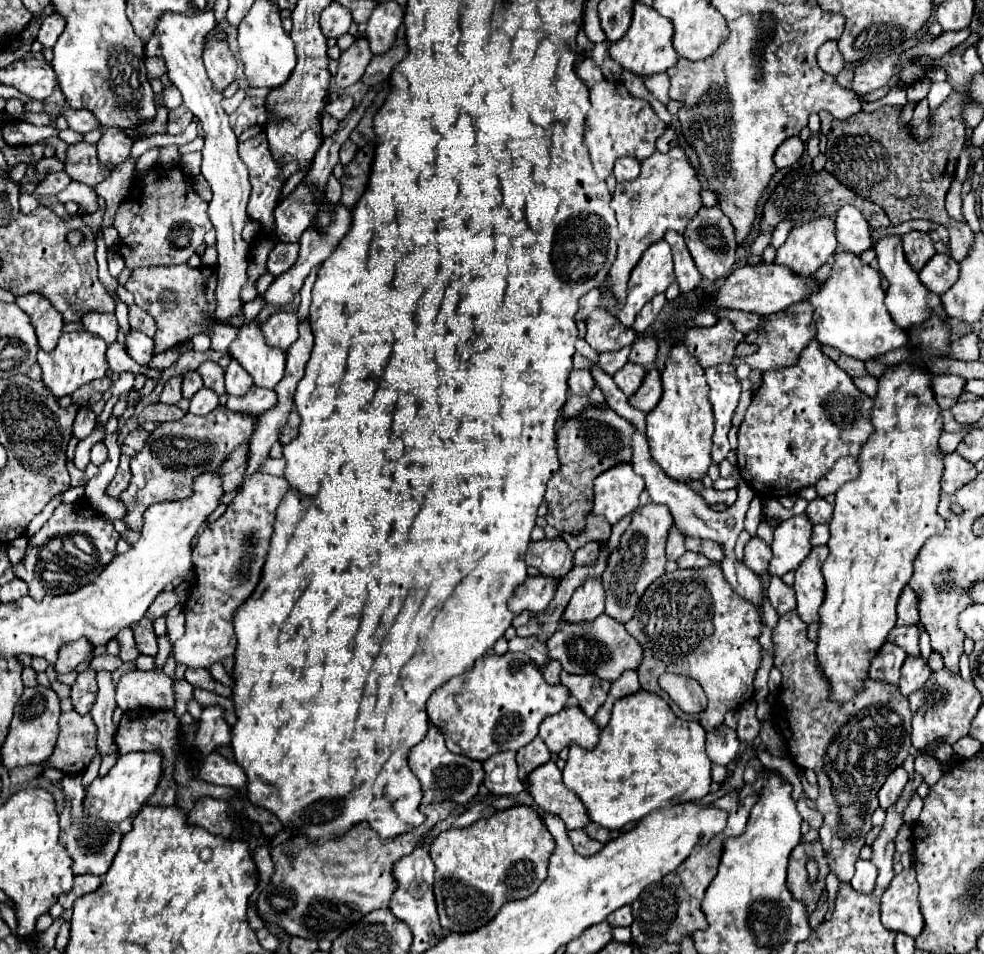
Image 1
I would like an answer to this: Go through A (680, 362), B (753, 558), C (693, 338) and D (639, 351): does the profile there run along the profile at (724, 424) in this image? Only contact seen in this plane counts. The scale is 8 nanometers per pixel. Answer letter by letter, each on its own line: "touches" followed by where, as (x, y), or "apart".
A: touches (712, 414)
B: apart
C: touches (717, 364)
D: apart

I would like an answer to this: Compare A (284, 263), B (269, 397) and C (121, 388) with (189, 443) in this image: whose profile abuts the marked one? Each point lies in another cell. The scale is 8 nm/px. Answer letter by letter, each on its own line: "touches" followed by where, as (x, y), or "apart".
A: apart
B: touches (240, 411)
C: apart

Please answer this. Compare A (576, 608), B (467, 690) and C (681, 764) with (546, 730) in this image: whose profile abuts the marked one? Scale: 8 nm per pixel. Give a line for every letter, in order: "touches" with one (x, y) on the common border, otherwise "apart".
A: apart
B: touches (546, 717)
C: touches (586, 747)

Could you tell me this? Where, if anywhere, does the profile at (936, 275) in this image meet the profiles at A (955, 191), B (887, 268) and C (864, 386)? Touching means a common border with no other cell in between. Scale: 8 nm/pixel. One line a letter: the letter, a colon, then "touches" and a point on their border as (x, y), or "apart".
A: apart
B: touches (927, 287)
C: apart

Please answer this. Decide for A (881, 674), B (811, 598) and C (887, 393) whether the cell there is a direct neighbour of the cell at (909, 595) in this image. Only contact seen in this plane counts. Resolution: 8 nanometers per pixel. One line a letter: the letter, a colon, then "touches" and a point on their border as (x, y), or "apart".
A: apart
B: apart
C: touches (897, 602)

